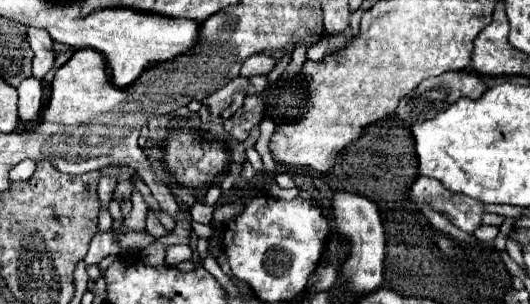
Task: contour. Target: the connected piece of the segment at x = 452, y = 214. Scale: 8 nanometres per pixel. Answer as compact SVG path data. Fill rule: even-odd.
M418 176L408 194L412 202L430 206L464 232L472 234L472 230L480 226L484 214L482 202L474 202L474 198L466 198L464 194L454 194L434 178Z

